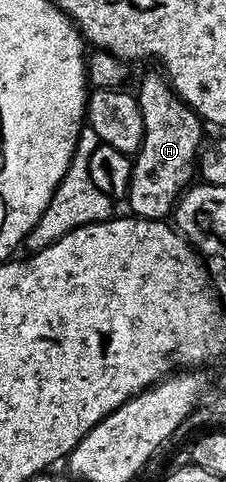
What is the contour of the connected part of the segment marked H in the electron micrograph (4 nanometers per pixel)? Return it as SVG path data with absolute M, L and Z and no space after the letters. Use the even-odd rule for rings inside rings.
M161 74L158 75L144 76L136 90L136 98L144 117L144 137L130 165L132 177L125 202L130 203L131 216L165 220L173 212L180 194L195 178L196 160L204 143L204 123L176 94L169 82Z

